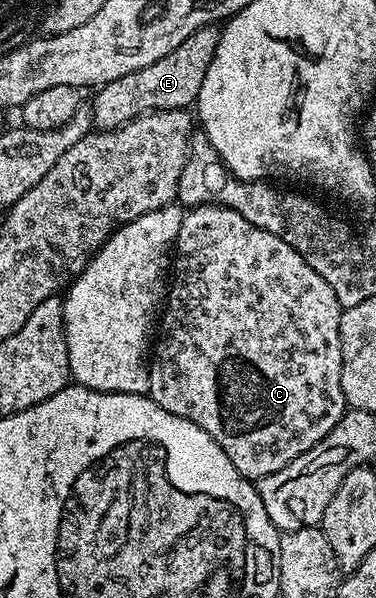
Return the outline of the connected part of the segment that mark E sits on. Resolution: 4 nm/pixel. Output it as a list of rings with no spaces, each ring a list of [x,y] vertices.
[[[213,24],[205,25],[192,33],[180,47],[154,61],[152,65],[103,84],[92,104],[93,124],[101,130],[112,130],[147,111],[169,111],[172,108],[185,110],[195,104],[210,61],[217,51],[220,32]]]

